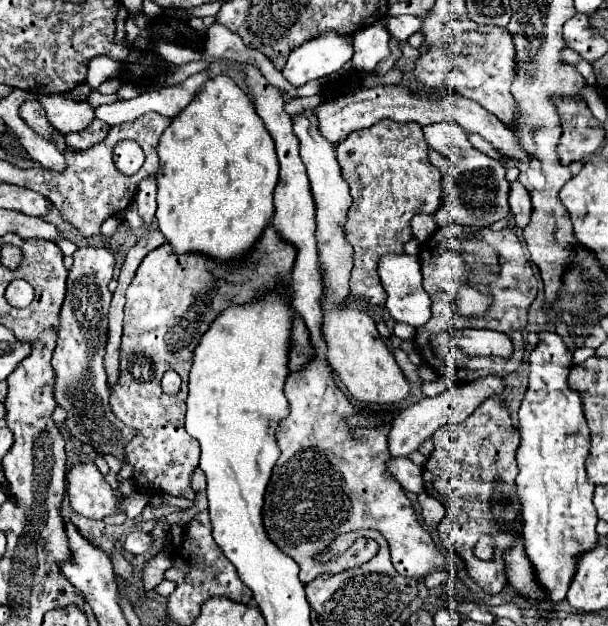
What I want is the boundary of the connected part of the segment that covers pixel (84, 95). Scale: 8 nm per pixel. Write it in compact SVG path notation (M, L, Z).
M82 84L82 86L78 86L78 88L70 90L70 92L66 92L66 94L64 94L64 98L84 102L84 100L88 100L88 96L90 96L90 92L92 92L92 90L94 90L94 88L90 88L88 84Z

